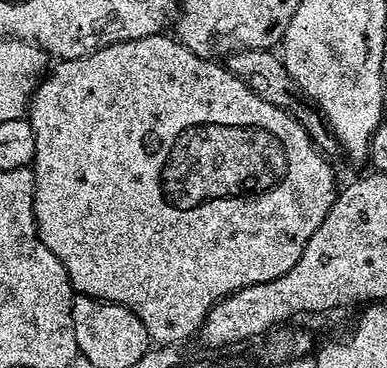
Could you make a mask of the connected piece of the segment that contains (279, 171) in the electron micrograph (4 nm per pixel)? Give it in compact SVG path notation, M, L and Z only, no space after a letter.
M170 34L116 42L81 56L79 60L58 60L55 68L39 79L28 105L28 119L36 138L32 171L34 221L38 223L39 238L52 254L56 254L56 258L60 258L75 293L124 305L140 318L151 341L159 345L177 345L193 332L195 335L212 306L225 296L288 274L288 270L296 266L300 254L304 254L304 246L308 246L312 234L320 230L320 222L324 222L328 210L334 205L334 197L340 191L340 184L334 181L334 172L330 169L331 161L318 151L304 126L300 126L300 122L284 109L272 106L272 102L264 102L243 77L241 80L214 63L213 59L200 58Z

